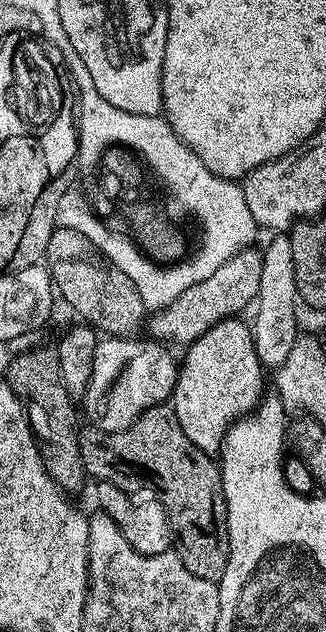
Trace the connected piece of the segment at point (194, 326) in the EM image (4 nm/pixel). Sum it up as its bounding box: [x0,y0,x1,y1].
[147,248,261,346]

